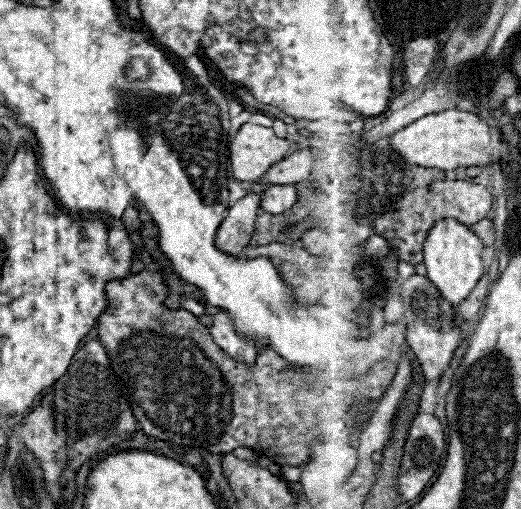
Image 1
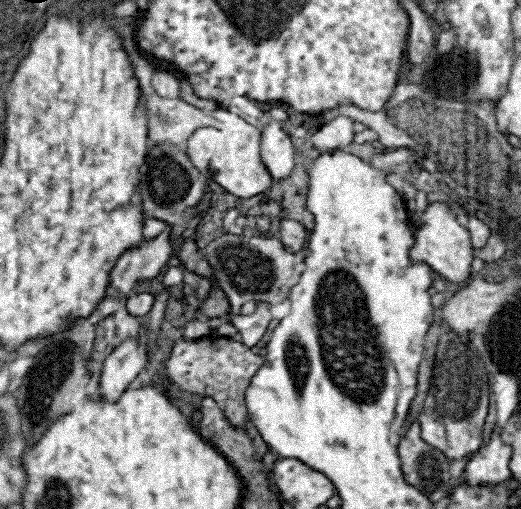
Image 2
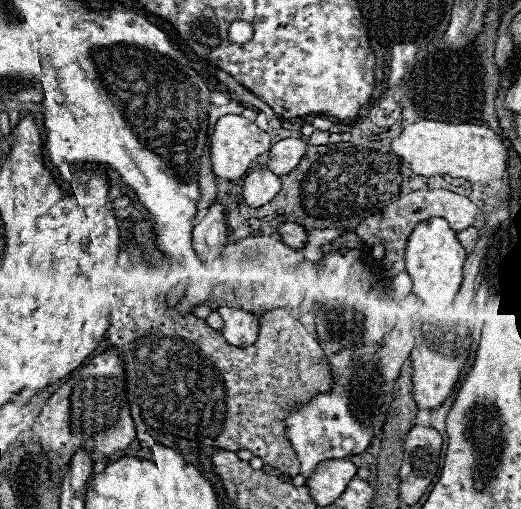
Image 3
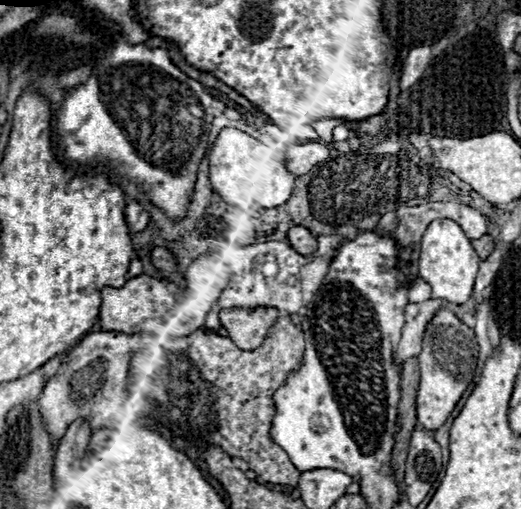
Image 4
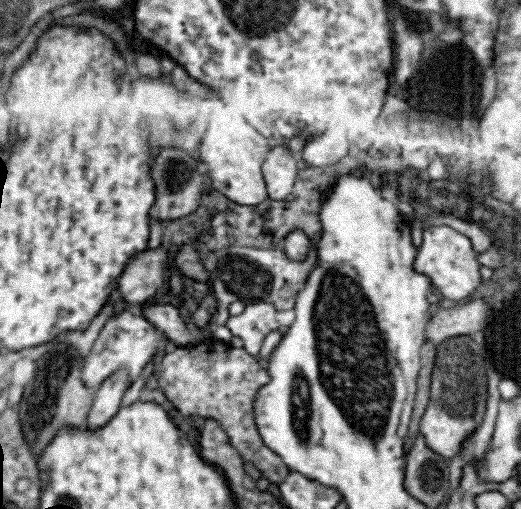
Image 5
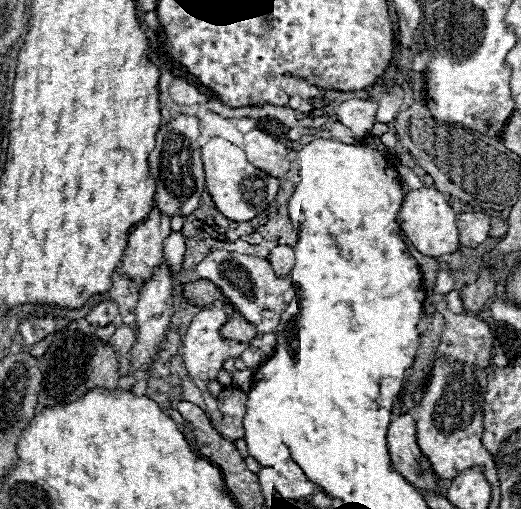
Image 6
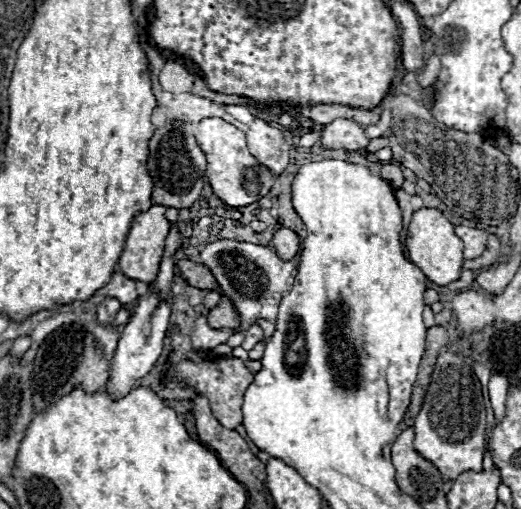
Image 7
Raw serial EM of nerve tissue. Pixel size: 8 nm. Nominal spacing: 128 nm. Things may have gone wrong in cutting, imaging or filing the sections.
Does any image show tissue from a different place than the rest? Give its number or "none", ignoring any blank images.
none

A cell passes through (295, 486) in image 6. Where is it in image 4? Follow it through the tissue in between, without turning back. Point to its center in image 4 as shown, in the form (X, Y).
(319, 490)

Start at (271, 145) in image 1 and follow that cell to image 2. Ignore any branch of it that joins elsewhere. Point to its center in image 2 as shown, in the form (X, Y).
(235, 147)

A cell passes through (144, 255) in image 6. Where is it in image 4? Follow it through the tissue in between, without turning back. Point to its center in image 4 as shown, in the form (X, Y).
(130, 309)

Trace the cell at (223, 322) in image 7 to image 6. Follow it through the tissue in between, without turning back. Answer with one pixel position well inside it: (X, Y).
(239, 329)

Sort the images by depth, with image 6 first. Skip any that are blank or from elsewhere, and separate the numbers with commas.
6, 7, 2, 5, 4, 3, 1

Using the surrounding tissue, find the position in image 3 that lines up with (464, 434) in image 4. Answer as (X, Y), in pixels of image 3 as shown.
(465, 428)

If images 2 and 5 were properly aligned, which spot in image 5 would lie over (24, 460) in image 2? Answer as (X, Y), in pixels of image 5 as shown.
(35, 452)

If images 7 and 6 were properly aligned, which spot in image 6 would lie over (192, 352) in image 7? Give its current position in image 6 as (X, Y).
(192, 368)

